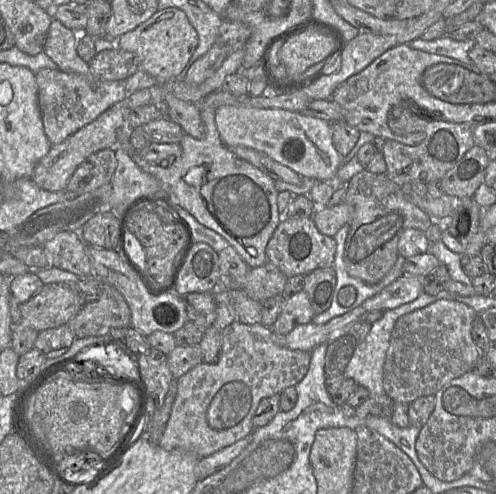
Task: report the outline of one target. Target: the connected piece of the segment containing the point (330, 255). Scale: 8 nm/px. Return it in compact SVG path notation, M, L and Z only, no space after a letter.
M281 217L266 246L268 262L276 266L287 278L308 275L317 269L332 268L335 252L335 239L320 233L312 218Z

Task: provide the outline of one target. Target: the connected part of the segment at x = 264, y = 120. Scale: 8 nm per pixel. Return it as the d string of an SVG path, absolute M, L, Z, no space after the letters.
M224 105L216 110L215 123L227 147L243 146L263 152L302 178L331 181L341 167L342 157L333 144L331 124L325 120L284 109Z

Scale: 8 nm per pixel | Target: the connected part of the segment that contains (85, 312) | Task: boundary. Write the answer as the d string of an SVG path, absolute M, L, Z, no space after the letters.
M101 283L98 299L85 304L66 325L76 338L105 336L114 328L130 327L131 312L116 288Z

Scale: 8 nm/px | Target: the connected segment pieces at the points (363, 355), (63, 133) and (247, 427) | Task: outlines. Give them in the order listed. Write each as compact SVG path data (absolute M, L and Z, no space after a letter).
M422 293L417 299L397 308L387 310L381 319L374 322L365 340L358 343L353 356L346 366L344 376L353 379L359 386L365 387L371 396L381 396L385 393L383 389L383 367L386 359L386 353L390 345L390 337L392 329L396 321L415 310L428 306L429 304L441 300L439 295L428 295Z
M47 68L38 71L35 77L44 131L51 145L62 143L128 95L124 81L99 81L81 74Z
M233 322L222 330L222 355L219 361L216 364L202 362L176 380L176 398L158 445L165 450L182 449L203 458L250 437L254 431L252 418L260 401L298 384L307 374L310 360L311 352L290 350L275 344L271 328L261 323L247 325Z

